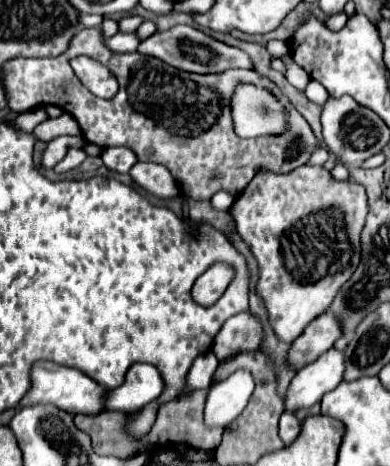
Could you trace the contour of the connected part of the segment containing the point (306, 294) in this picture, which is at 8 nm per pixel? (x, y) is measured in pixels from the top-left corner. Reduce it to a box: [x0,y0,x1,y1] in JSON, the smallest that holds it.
[233,166,367,344]

